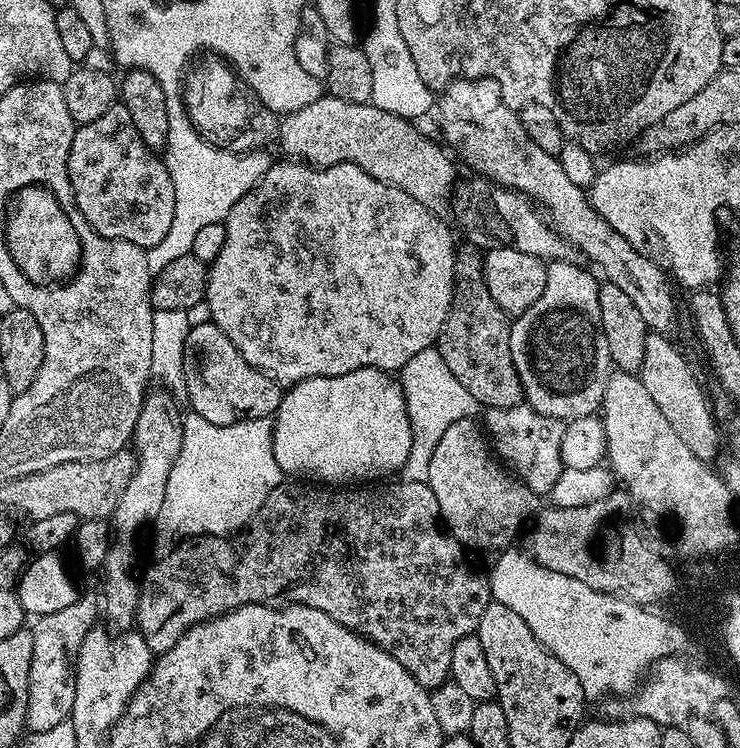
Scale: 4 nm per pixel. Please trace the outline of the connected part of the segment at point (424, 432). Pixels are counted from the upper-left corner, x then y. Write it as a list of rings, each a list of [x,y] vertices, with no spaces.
[[[434,346],[420,350],[410,358],[409,362],[406,362],[404,368],[399,369],[398,383],[404,391],[404,401],[412,431],[410,458],[406,458],[402,476],[406,480],[425,482],[430,471],[430,458],[442,434],[459,419],[473,419],[477,415],[475,412],[479,413],[482,406],[474,398],[474,394],[470,394],[470,390],[466,390],[466,386],[462,386],[458,378],[454,378],[450,366],[446,366],[439,349]]]

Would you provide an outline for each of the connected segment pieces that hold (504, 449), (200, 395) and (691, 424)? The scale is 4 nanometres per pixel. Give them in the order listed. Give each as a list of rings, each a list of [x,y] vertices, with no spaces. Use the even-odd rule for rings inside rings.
[[[521,402],[509,408],[489,408],[483,413],[482,428],[495,455],[541,498],[547,497],[562,474],[562,438],[565,421],[555,420]]]
[[[214,323],[194,325],[188,332],[184,347],[184,376],[191,411],[218,426],[230,426],[243,420],[266,419],[280,406],[281,385],[260,372],[218,330]]]
[[[649,332],[646,338],[646,358],[642,358],[642,366],[638,373],[642,386],[646,386],[650,398],[658,405],[658,410],[666,414],[666,422],[674,426],[674,431],[699,460],[712,462],[716,456],[716,447],[722,444],[722,432],[716,429],[716,420],[712,417],[712,408],[704,397],[704,390],[699,380],[692,373],[688,360],[671,344],[668,336],[657,332]]]

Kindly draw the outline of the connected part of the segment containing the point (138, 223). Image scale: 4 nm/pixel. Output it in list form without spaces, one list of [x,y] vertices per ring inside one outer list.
[[[123,102],[112,104],[102,118],[77,127],[68,151],[68,177],[78,210],[99,236],[130,242],[145,250],[158,246],[166,238],[166,230],[174,222],[174,182],[170,182],[163,159],[142,142],[142,134],[138,134]]]

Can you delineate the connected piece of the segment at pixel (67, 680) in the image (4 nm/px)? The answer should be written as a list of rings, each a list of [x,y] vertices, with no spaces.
[[[81,595],[70,606],[58,610],[55,614],[46,614],[35,621],[36,628],[31,629],[34,650],[30,658],[30,686],[28,687],[28,709],[24,715],[24,723],[32,732],[51,730],[62,722],[70,719],[74,710],[74,690],[76,689],[76,669],[74,661],[76,652],[82,646],[82,640],[86,638],[88,631],[97,627],[96,612],[98,616],[98,604],[90,597]]]

